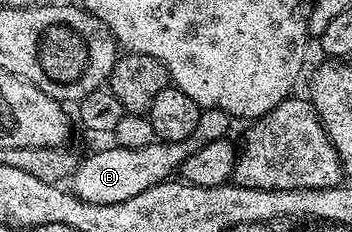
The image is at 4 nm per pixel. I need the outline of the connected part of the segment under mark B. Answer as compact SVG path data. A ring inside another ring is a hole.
M203 108L199 111L196 127L188 138L177 141L154 141L151 146L135 150L127 147L109 146L103 152L94 152L86 161L79 163L69 177L68 184L74 195L84 202L92 202L96 206L111 205L134 198L136 194L163 180L169 179L182 167L182 163L200 150L208 142L214 142L227 137L230 132L232 118L219 108ZM174 171L174 172L173 172Z

